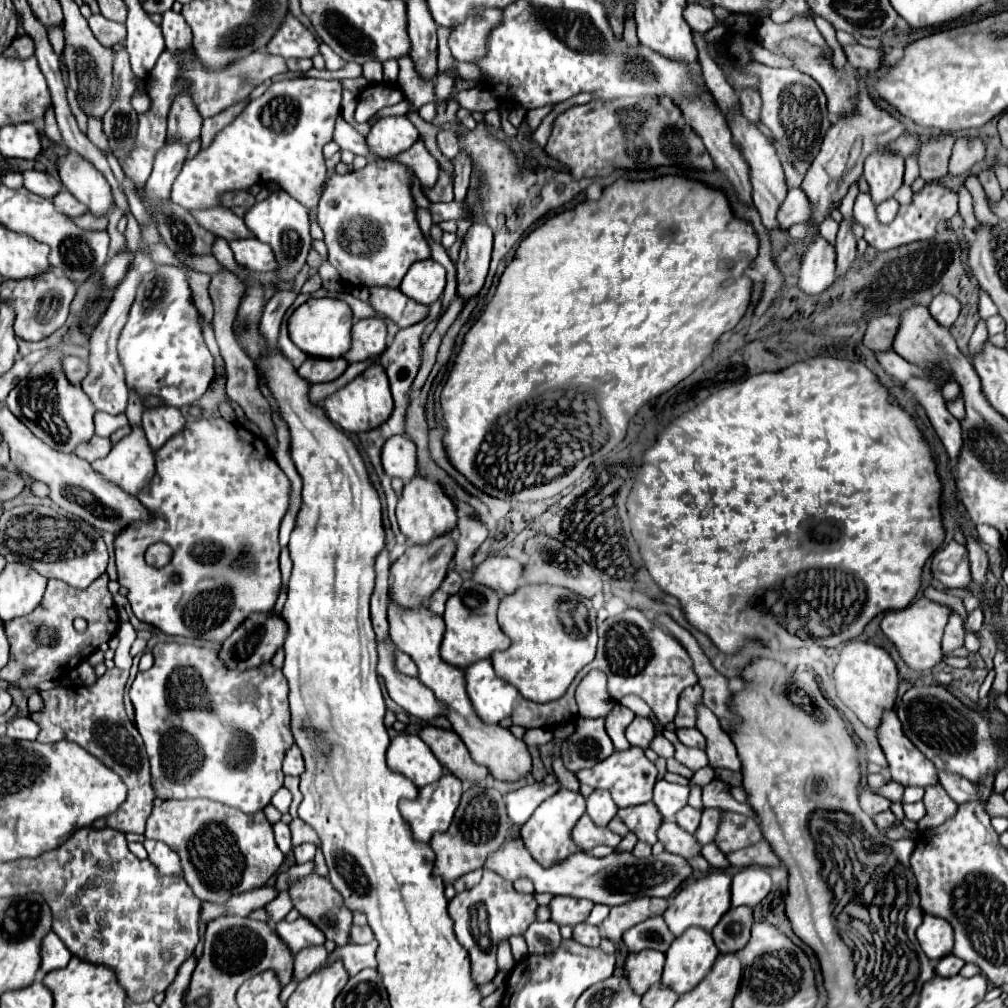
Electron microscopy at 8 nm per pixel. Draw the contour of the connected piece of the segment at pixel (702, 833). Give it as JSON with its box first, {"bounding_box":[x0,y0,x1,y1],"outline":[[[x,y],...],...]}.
{"bounding_box":[695,808,721,846],"outline":[[[707,808],[707,810],[703,812],[701,824],[699,824],[697,832],[695,832],[695,838],[697,838],[697,842],[699,842],[701,846],[713,842],[715,834],[717,834],[717,826],[719,826],[719,812],[721,812],[721,810],[713,810],[713,808]]]}

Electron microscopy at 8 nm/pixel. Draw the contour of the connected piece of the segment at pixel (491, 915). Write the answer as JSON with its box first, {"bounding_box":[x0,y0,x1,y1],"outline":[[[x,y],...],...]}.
{"bounding_box":[449,870,537,984],"outline":[[[485,870],[483,880],[473,886],[471,890],[465,890],[457,894],[453,900],[449,900],[449,916],[455,922],[455,936],[461,942],[461,946],[469,952],[471,958],[471,974],[477,984],[489,984],[497,976],[497,946],[503,940],[509,940],[511,936],[523,936],[529,924],[535,922],[535,908],[537,902],[533,900],[533,894],[519,894],[515,892],[513,884],[509,880],[503,880],[499,874]]]}

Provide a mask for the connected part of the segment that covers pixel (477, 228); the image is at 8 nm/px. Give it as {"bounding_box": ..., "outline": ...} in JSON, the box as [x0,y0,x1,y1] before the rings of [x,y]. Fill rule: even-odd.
{"bounding_box":[457,222,493,298],"outline":[[[473,222],[467,230],[457,258],[457,292],[463,298],[475,296],[487,278],[493,250],[493,232],[487,222]]]}

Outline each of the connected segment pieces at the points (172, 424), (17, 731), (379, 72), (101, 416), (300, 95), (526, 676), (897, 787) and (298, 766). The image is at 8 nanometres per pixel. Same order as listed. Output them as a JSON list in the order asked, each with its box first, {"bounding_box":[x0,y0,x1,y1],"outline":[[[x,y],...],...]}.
[{"bounding_box":[143,408,185,452],"outline":[[[151,408],[143,412],[143,430],[149,446],[157,452],[167,440],[179,434],[185,426],[185,418],[177,408]]]},{"bounding_box":[7,718,39,740],"outline":[[[15,718],[7,724],[7,736],[15,740],[35,740],[39,734],[39,726],[29,718]]]},{"bounding_box":[363,62,383,84],"outline":[[[367,62],[363,64],[363,76],[369,84],[377,84],[377,82],[383,82],[383,68],[381,68],[381,62]]]},{"bounding_box":[95,412,125,438],"outline":[[[95,412],[95,434],[109,438],[117,428],[121,428],[125,424],[123,418],[117,416],[109,416],[105,412]]]},{"bounding_box":[171,78,341,210],"outline":[[[291,78],[273,82],[263,96],[251,100],[243,112],[223,128],[207,150],[201,150],[193,160],[185,162],[179,172],[171,200],[183,208],[211,208],[219,204],[219,194],[229,190],[247,190],[253,184],[277,182],[285,192],[299,200],[309,210],[317,208],[327,178],[327,168],[323,162],[323,146],[333,136],[335,118],[341,106],[341,82],[339,80],[317,80],[317,78]]]},{"bounding_box":[491,584,597,704],"outline":[[[527,584],[511,596],[505,596],[499,604],[499,626],[511,638],[511,646],[503,652],[495,652],[491,662],[497,676],[519,688],[521,696],[531,702],[543,704],[563,696],[579,670],[595,658],[597,624],[591,602],[587,600],[587,636],[573,638],[565,632],[563,622],[559,620],[559,606],[571,598],[575,598],[575,594],[559,586]]]},{"bounding_box":[873,780,903,802],"outline":[[[887,780],[881,788],[877,788],[877,790],[873,790],[873,792],[889,798],[891,802],[899,802],[901,796],[903,796],[903,786],[901,786],[899,782],[895,782],[895,780]]]},{"bounding_box":[283,744,303,776],"outline":[[[295,744],[285,752],[283,772],[289,774],[289,776],[299,776],[303,772],[303,758],[301,758],[301,752],[299,752],[299,748]]]}]

